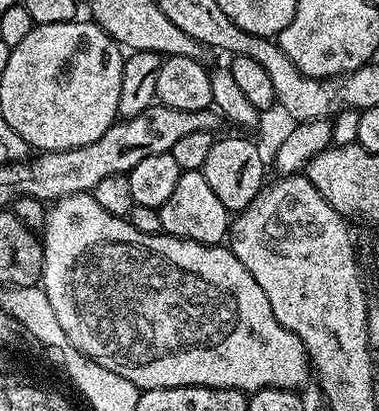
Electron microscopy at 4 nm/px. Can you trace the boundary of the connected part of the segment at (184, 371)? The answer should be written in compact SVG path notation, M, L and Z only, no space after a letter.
M79 192L73 196L64 196L55 201L47 209L42 229L44 246L44 265L40 275L46 298L50 298L50 307L54 309L62 330L66 330L66 338L79 350L85 352L98 366L106 366L106 370L114 370L122 374L134 386L141 390L150 388L185 388L186 386L202 386L203 388L236 388L242 393L261 392L263 388L303 389L303 384L310 380L310 361L304 343L278 318L274 318L274 310L270 310L270 302L266 298L262 286L254 282L250 270L238 262L231 247L219 244L203 244L193 240L183 240L167 234L142 234L142 230L134 230L123 216L110 214L110 210L102 210L98 202L87 192Z

